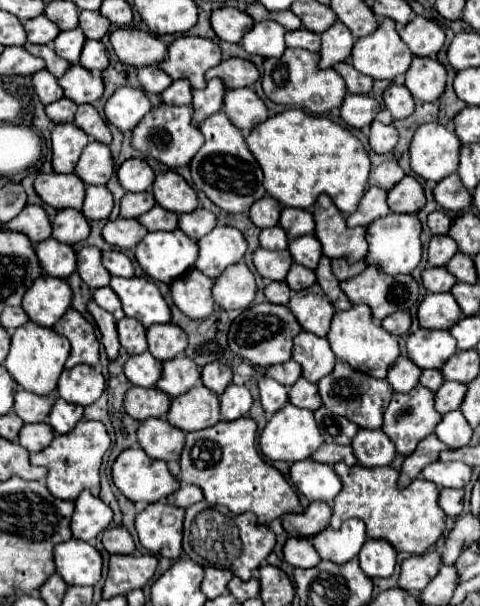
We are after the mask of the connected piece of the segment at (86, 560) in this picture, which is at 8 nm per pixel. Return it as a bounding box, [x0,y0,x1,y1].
[54,540,102,586]

